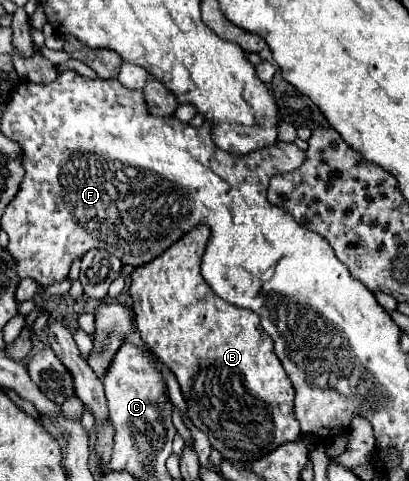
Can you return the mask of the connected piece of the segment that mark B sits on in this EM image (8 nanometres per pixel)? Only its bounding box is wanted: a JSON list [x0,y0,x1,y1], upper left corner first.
[130,224,300,462]

